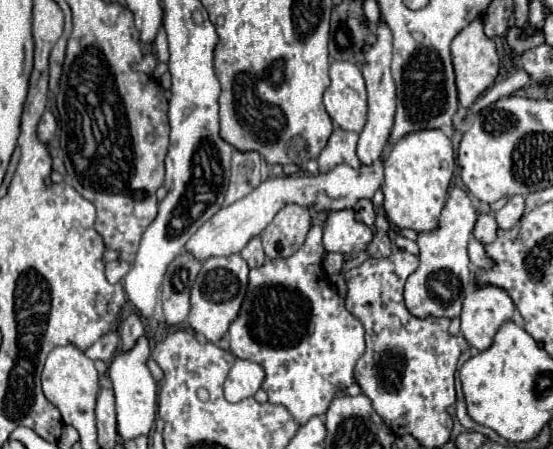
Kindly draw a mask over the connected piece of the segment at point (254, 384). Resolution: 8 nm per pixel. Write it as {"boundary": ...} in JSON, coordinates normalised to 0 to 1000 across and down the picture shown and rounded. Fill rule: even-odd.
{"boundary":[[[429,800],[407,849],[407,889],[418,898],[432,898],[447,884],[458,884],[472,862],[476,840],[479,831],[472,813]]]}

